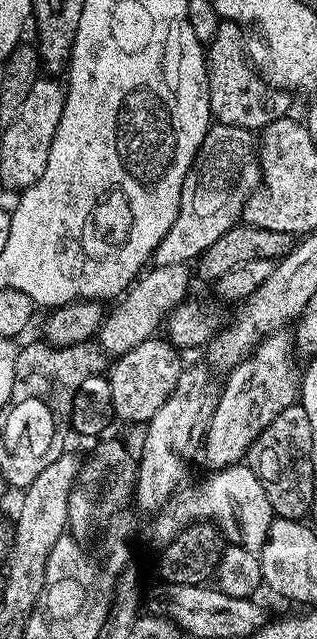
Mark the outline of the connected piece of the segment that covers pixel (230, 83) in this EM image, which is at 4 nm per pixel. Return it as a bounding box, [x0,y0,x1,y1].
[207,21,294,133]

